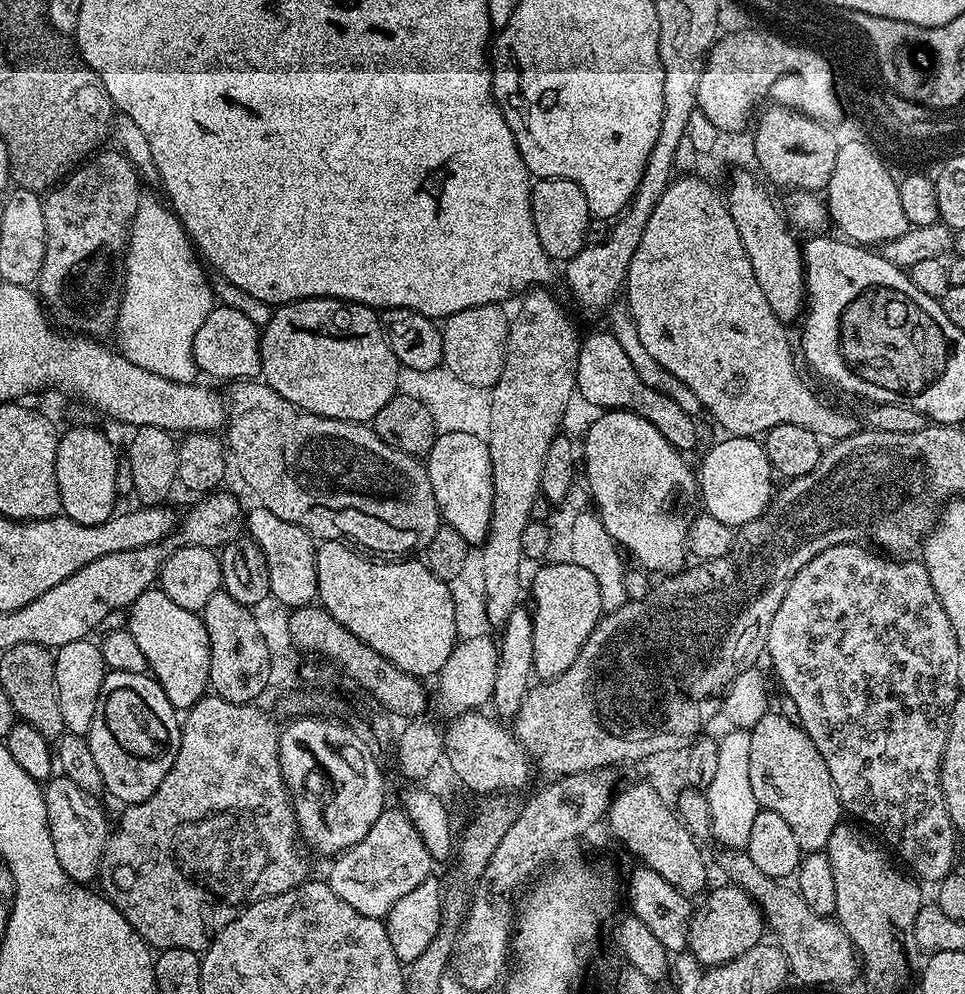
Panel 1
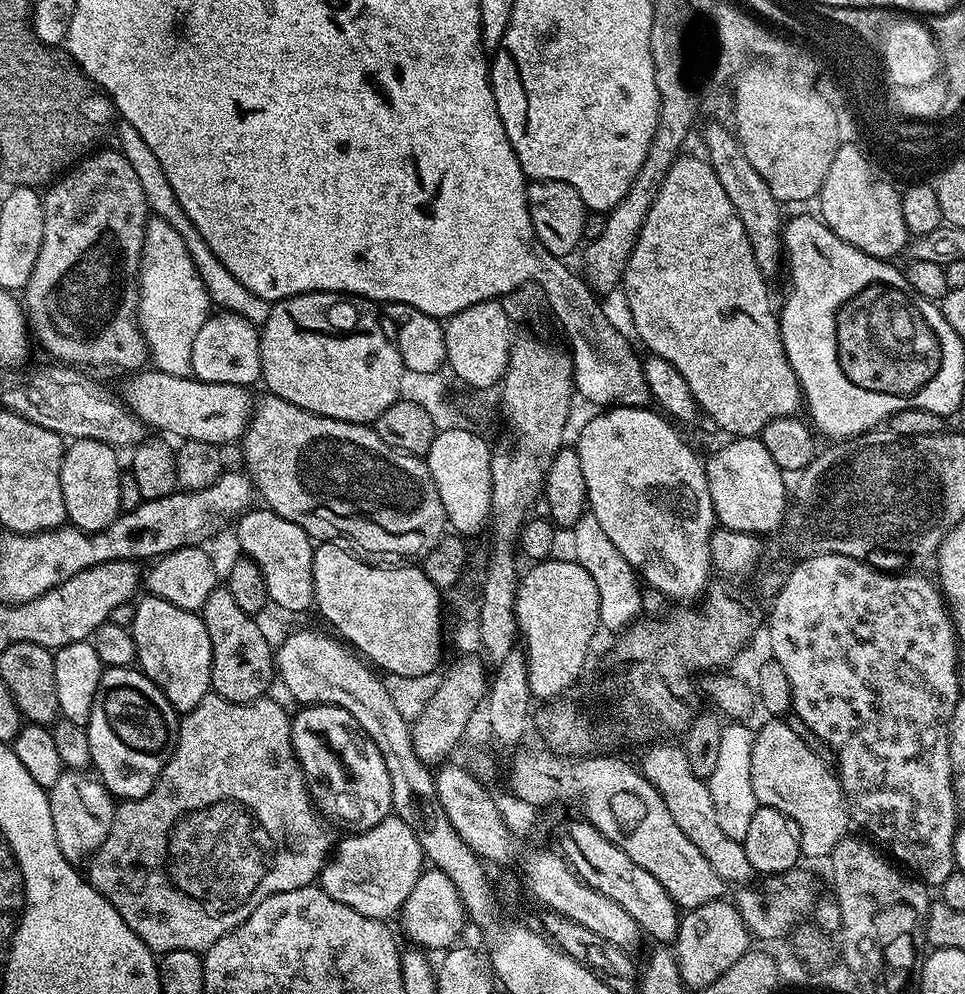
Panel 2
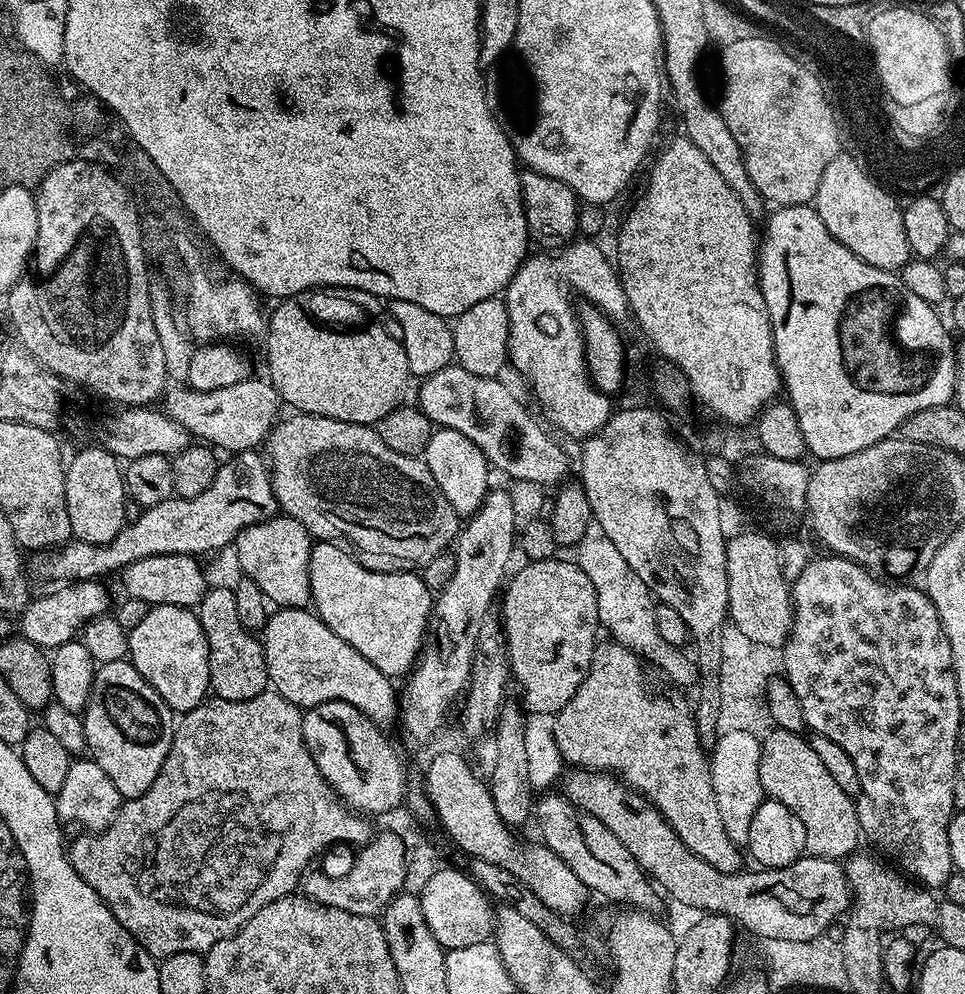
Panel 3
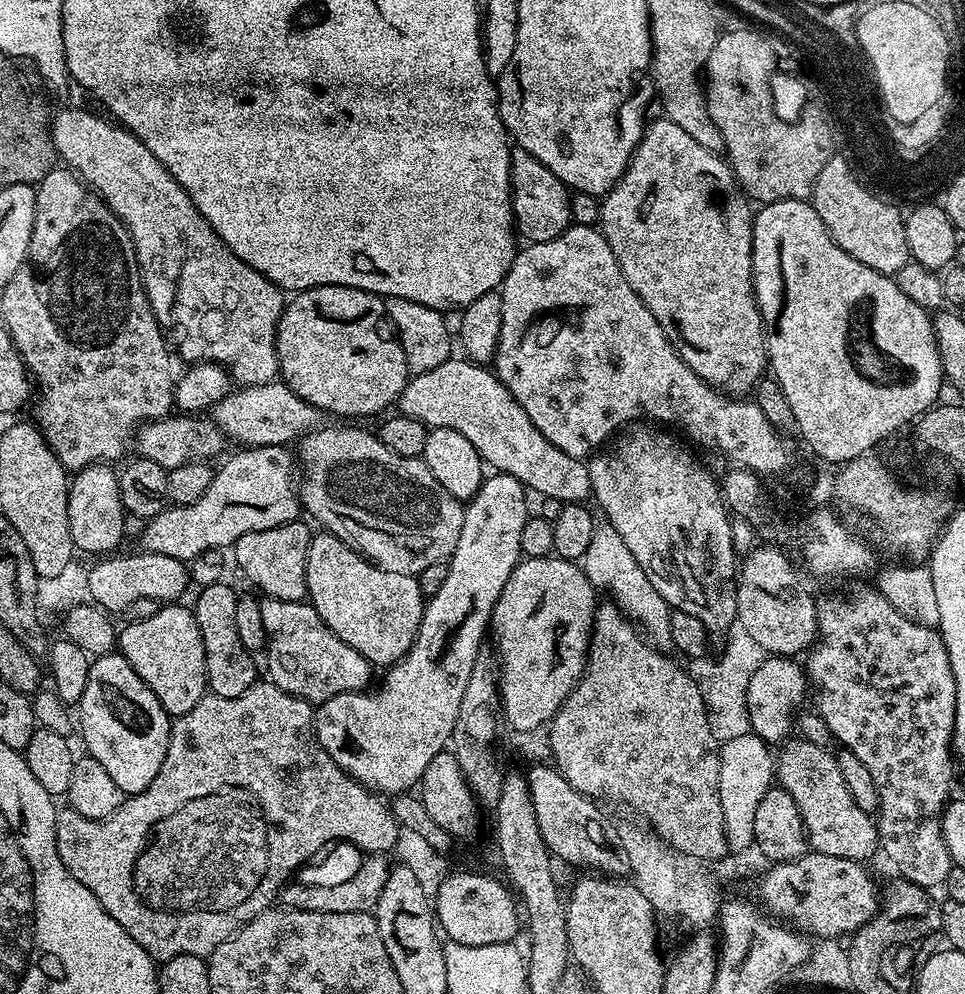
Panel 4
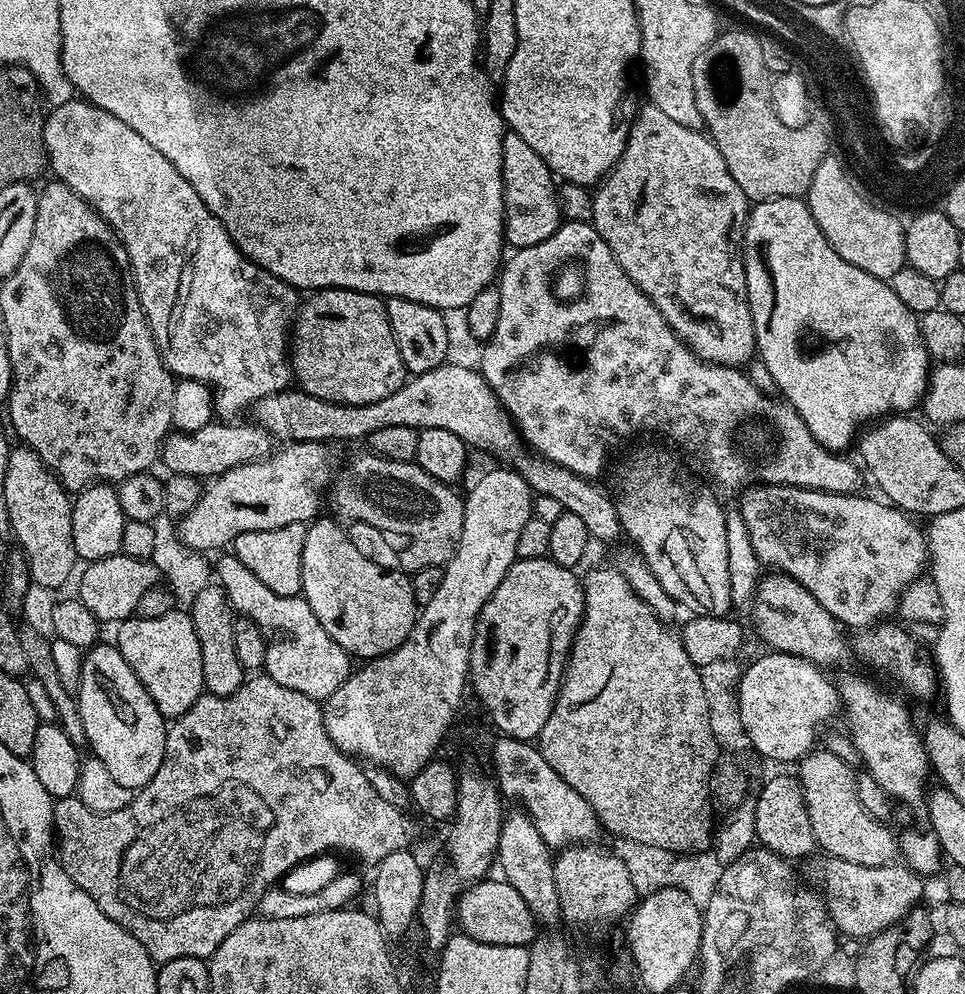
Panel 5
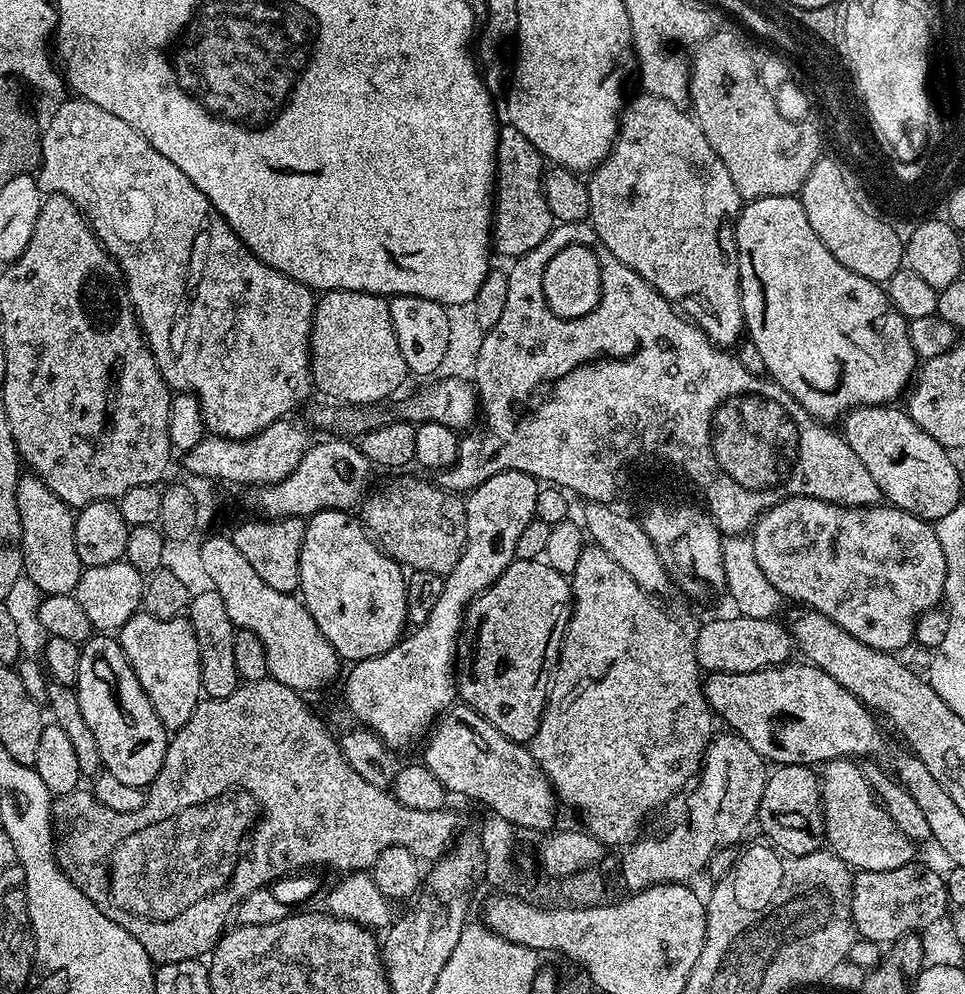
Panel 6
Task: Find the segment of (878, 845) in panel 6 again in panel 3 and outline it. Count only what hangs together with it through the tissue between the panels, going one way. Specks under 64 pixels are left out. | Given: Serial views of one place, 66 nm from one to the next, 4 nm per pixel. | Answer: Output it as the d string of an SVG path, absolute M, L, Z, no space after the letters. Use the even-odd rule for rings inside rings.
M773 727L763 737L760 746L758 778L765 797L782 802L782 806L802 822L805 853L840 862L859 849L856 847L860 840L862 844L856 801L851 795L848 797L847 790L836 781L835 774L828 772L823 758L803 738L799 732Z

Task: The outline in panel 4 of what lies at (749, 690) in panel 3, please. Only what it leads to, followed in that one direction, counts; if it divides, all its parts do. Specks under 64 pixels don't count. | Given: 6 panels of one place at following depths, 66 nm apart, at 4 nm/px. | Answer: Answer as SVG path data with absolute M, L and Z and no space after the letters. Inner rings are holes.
M736 634L721 652L714 658L705 657L700 663L700 674L696 681L703 695L704 704L708 708L707 721L710 722L710 734L719 740L730 737L741 737L751 732L749 716L745 710L746 690L749 688L749 678L760 665L765 652L751 643L748 637Z

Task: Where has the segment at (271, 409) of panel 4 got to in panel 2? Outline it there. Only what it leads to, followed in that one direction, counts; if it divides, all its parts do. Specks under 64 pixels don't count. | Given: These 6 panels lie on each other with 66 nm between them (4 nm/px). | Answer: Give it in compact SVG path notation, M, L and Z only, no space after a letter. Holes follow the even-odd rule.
M141 370L125 380L128 381L124 384L123 404L149 429L157 428L160 431L157 433L177 436L180 442L193 440L217 446L232 444L235 440L237 443L252 419L254 396L243 384L202 382L191 375L175 377L157 370Z

